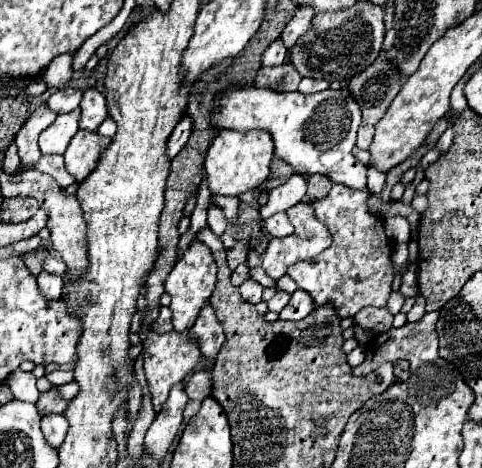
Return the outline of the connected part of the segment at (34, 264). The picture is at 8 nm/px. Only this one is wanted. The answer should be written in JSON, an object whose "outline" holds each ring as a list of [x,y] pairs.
{"outline":[[[40,248],[40,250],[34,250],[34,252],[28,252],[28,254],[22,254],[22,262],[24,266],[30,270],[32,276],[38,276],[42,272],[42,264],[44,260],[50,256],[50,252],[46,248]]]}

